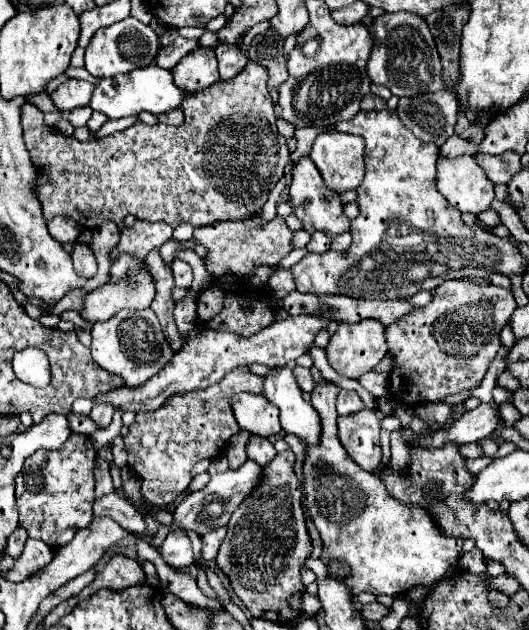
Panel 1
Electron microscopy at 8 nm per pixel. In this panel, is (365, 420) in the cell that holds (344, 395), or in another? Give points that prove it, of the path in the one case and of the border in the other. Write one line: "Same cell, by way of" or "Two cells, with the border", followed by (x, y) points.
Two cells, with the border (338, 415), (351, 415), (355, 412), (360, 412), (361, 410), (364, 410), (366, 407)

